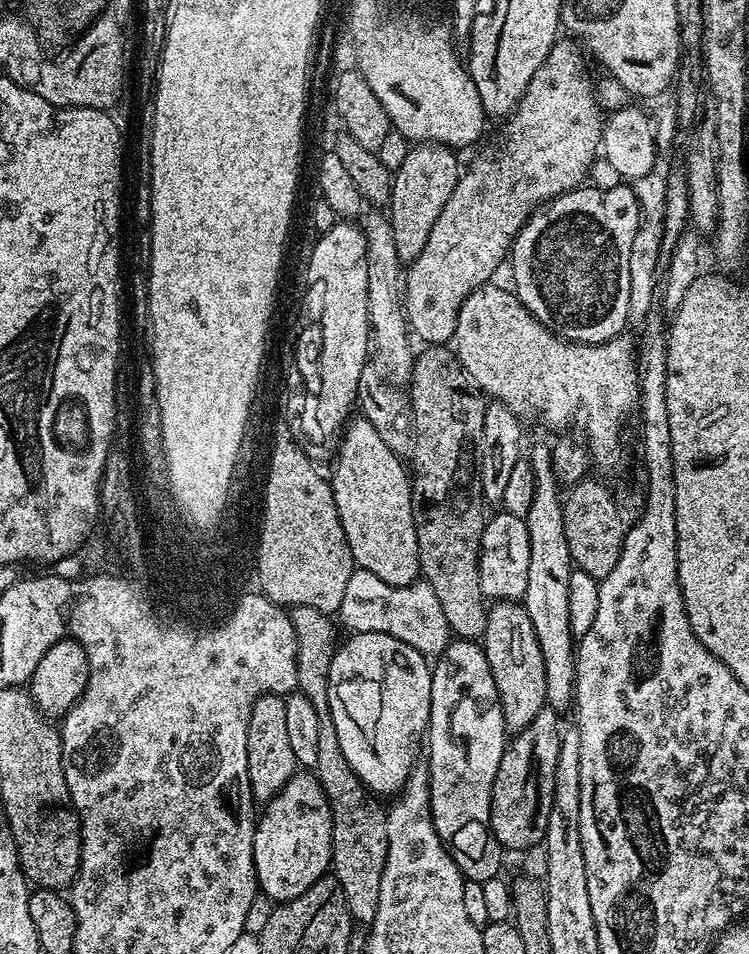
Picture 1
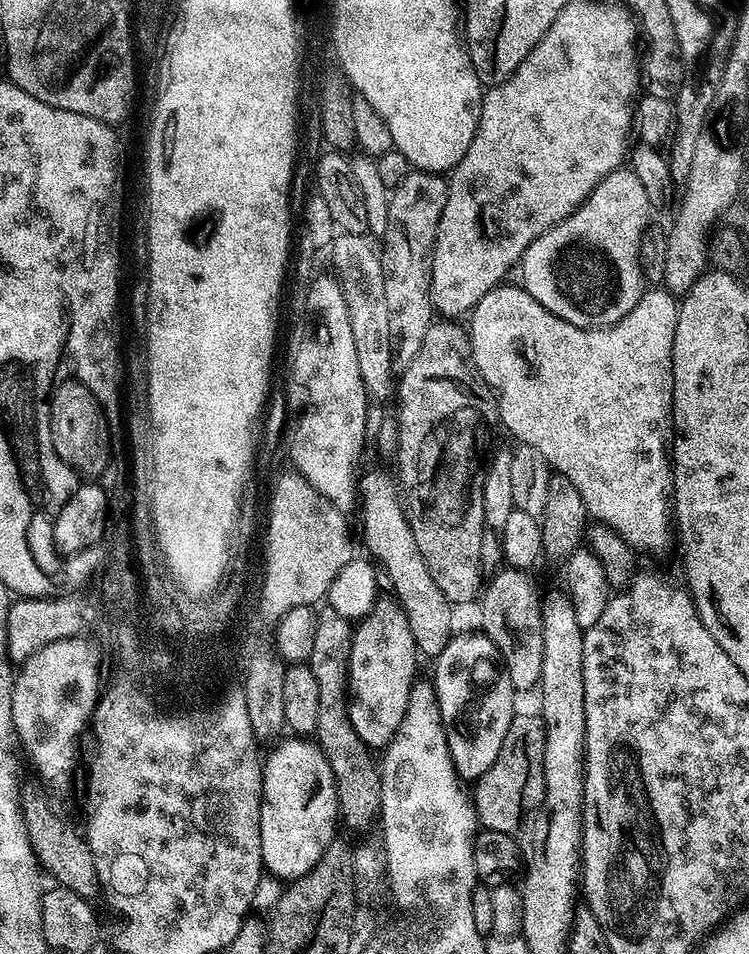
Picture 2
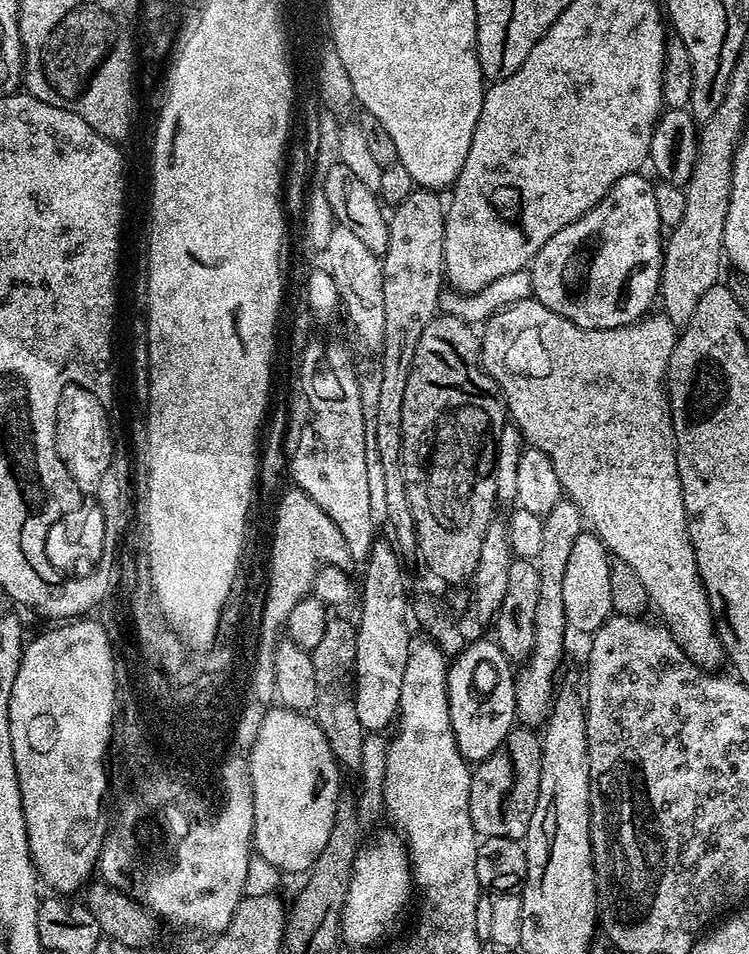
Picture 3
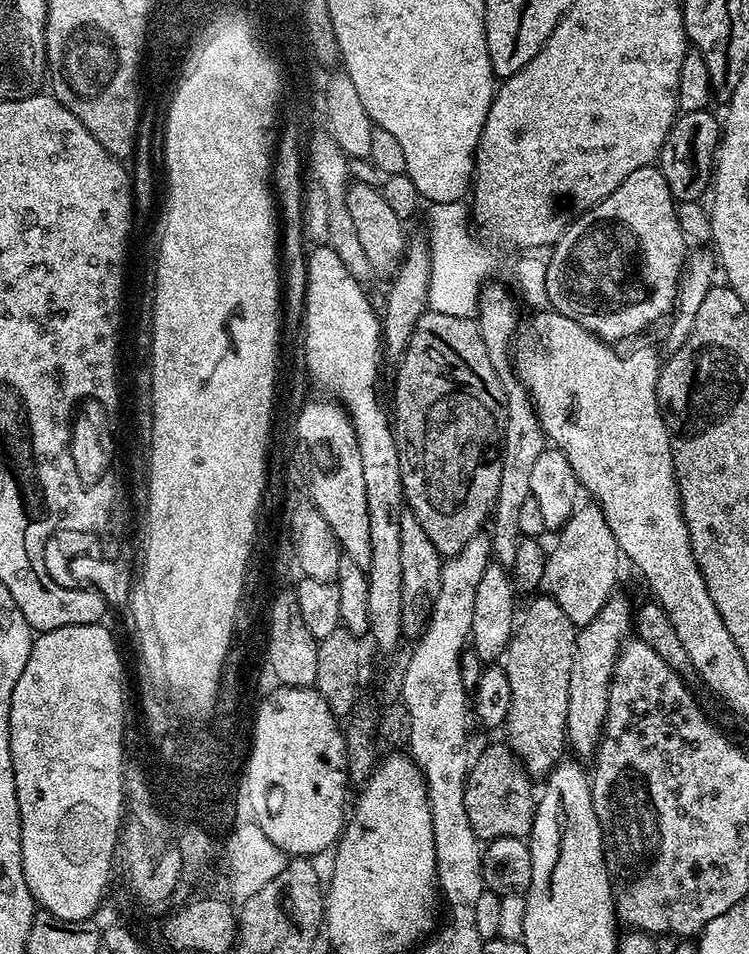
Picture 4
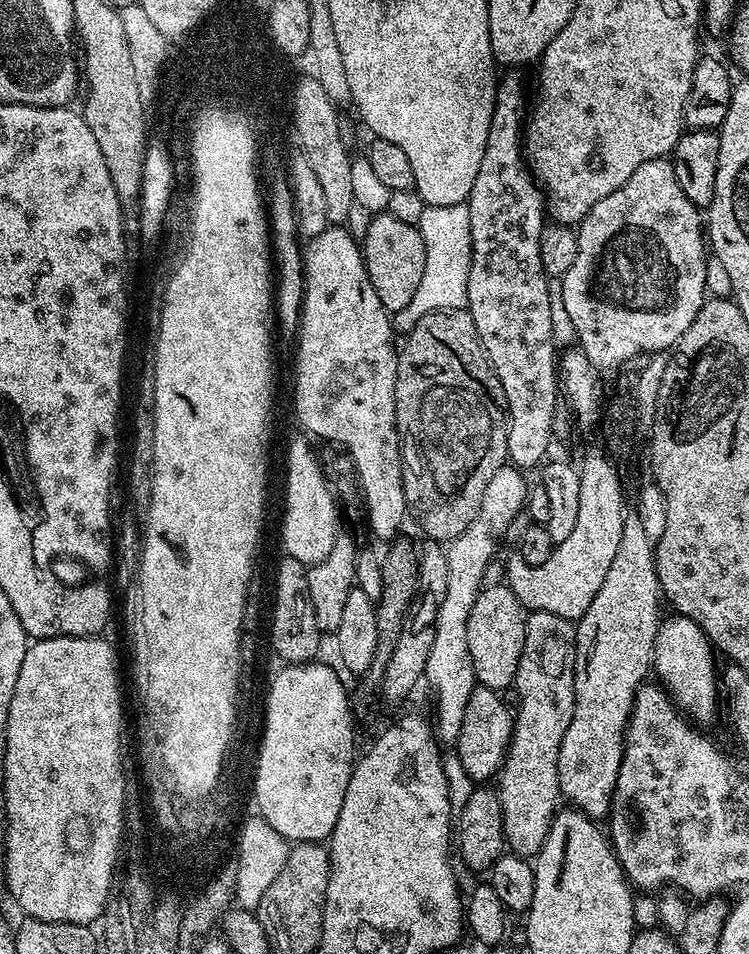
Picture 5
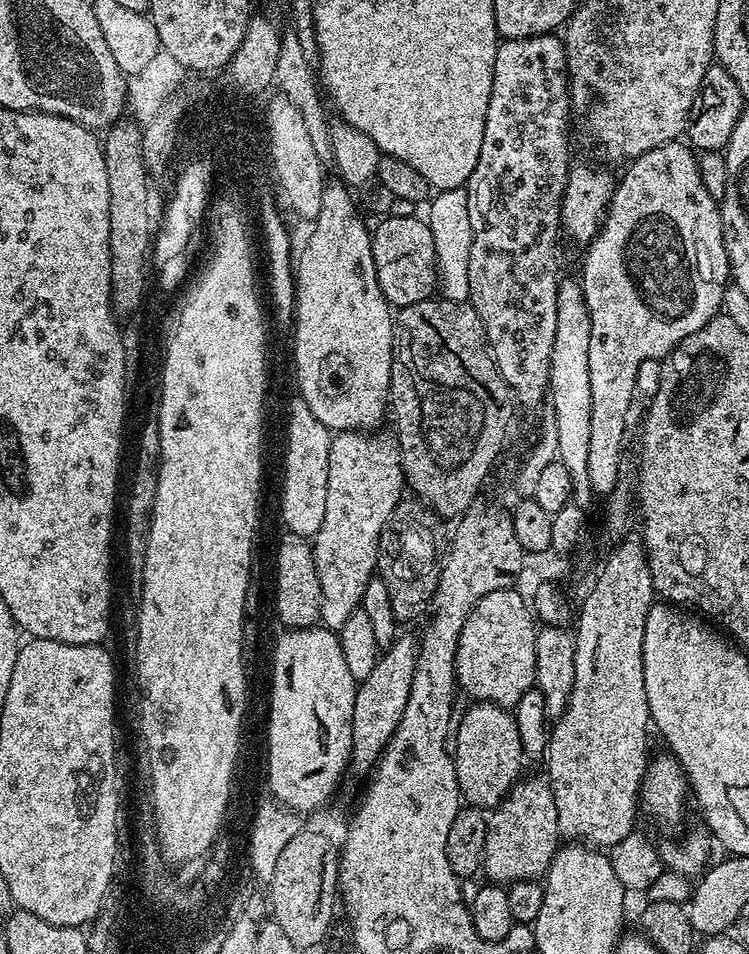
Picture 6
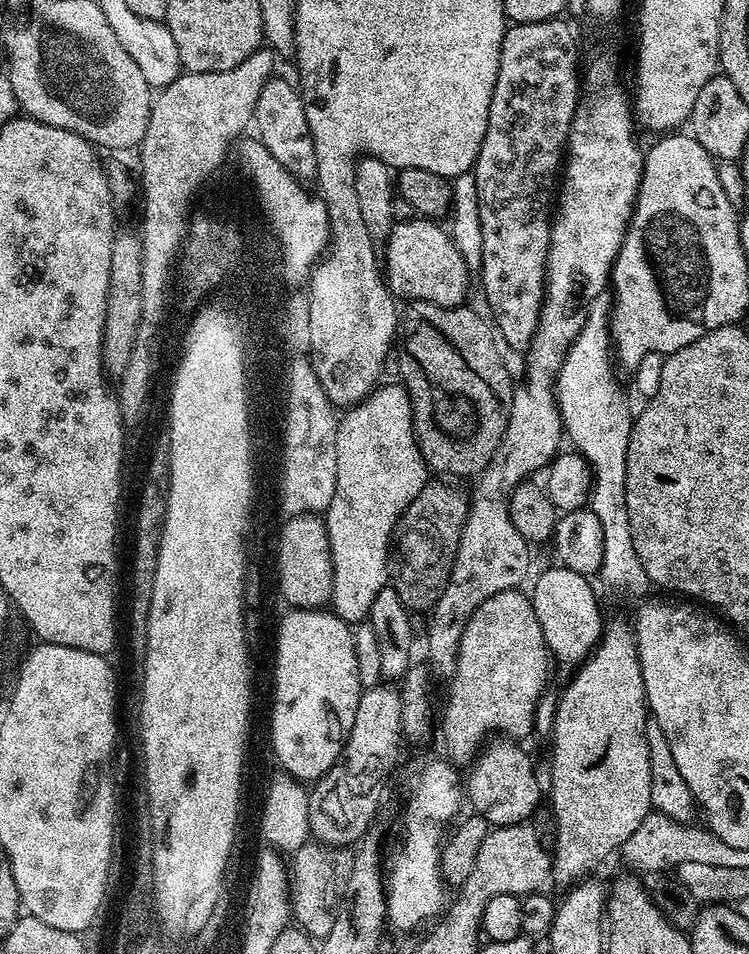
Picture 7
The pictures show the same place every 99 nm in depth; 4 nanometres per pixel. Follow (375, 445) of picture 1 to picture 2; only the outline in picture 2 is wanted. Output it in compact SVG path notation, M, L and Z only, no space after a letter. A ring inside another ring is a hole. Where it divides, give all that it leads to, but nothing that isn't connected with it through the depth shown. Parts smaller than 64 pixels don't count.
M368 472L359 477L358 480L358 513L360 512L360 524L364 527L364 544L368 547L368 552L373 561L388 575L388 580L392 583L392 588L396 591L399 607L402 609L404 617L410 622L410 634L414 634L417 653L421 657L435 658L446 650L454 635L452 629L453 605L449 604L442 590L434 586L434 578L430 578L430 570L426 570L426 562L422 558L422 550L418 550L418 542L414 542L414 534L408 525L408 513L402 503L402 492L397 481L392 480L384 472Z

